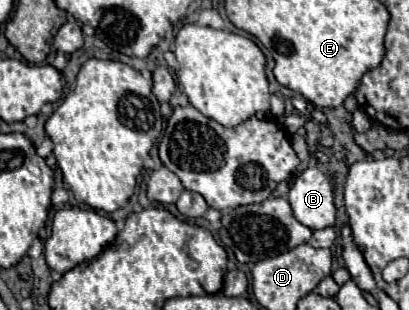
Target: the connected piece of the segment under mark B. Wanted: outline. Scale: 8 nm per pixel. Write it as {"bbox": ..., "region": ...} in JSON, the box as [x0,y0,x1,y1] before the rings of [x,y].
{"bbox":[288,167,336,229],"region":[[[308,167],[302,171],[290,193],[288,193],[294,217],[310,227],[322,229],[336,223],[336,205],[334,205],[334,179],[318,167]]]}

